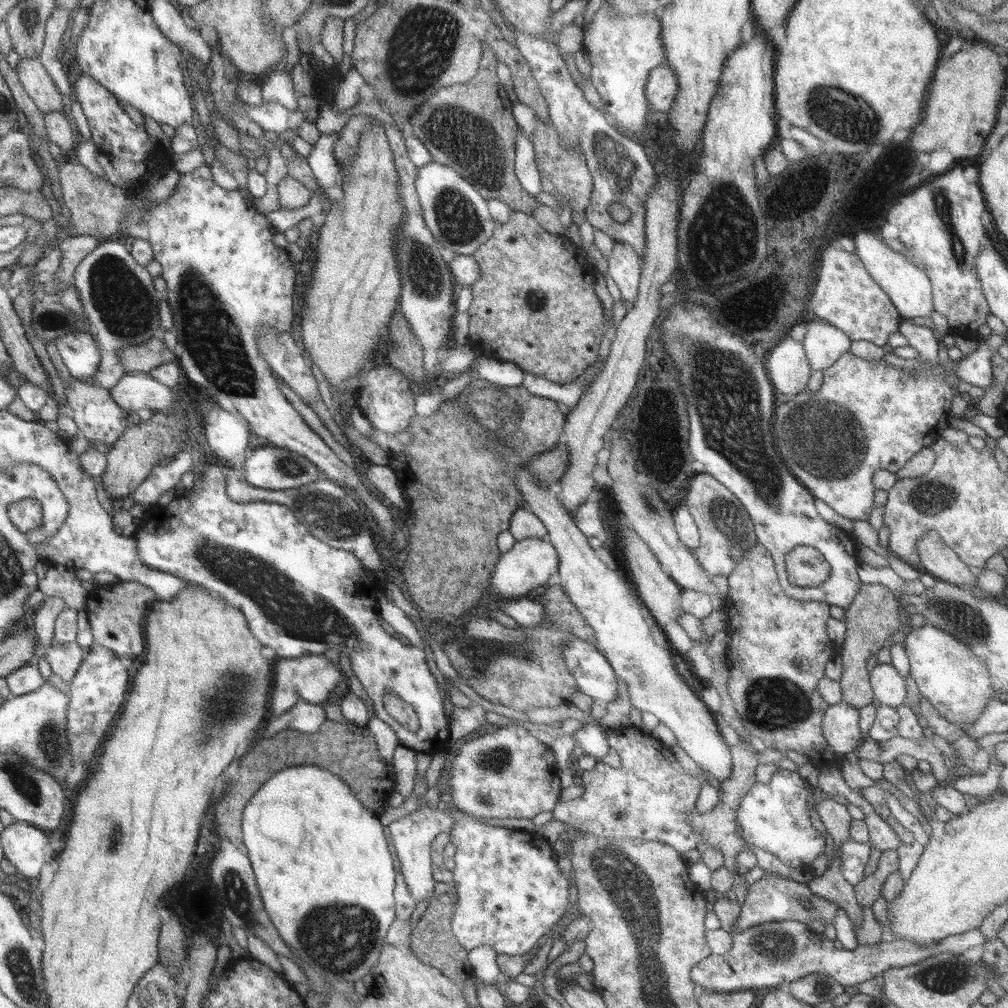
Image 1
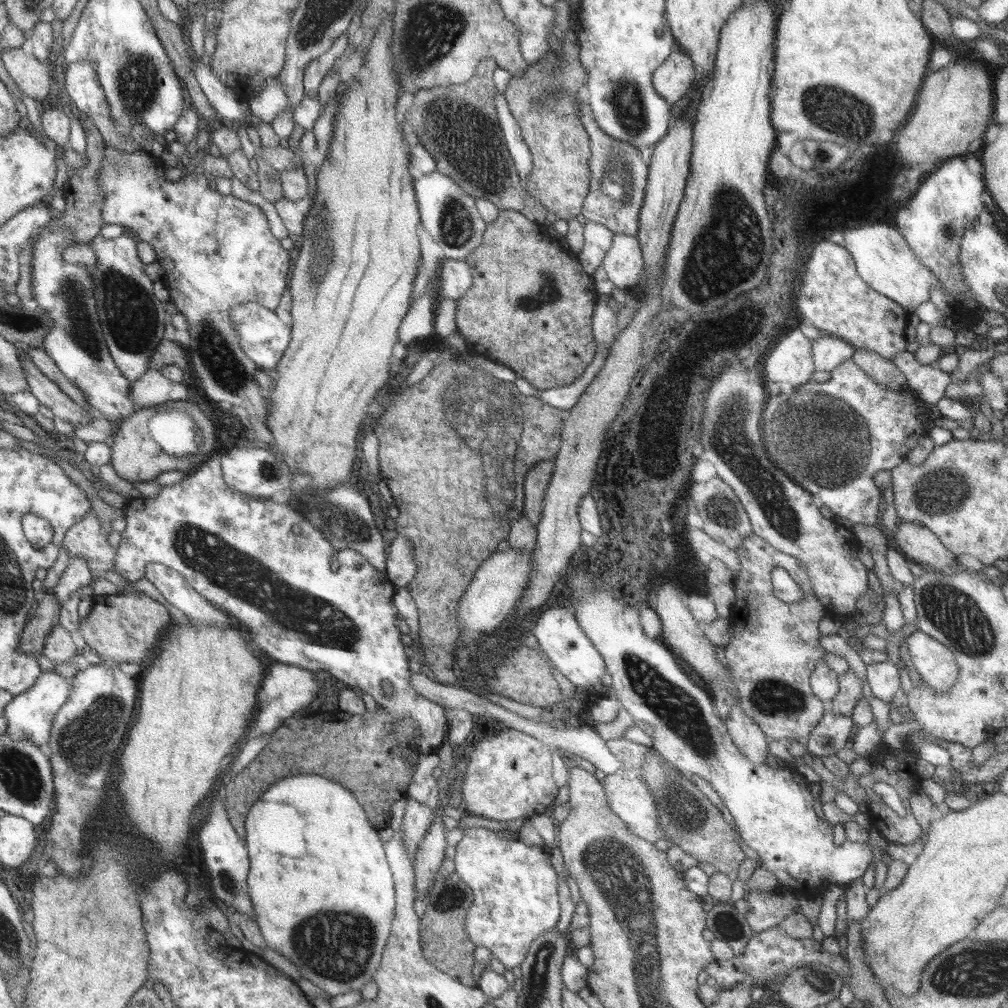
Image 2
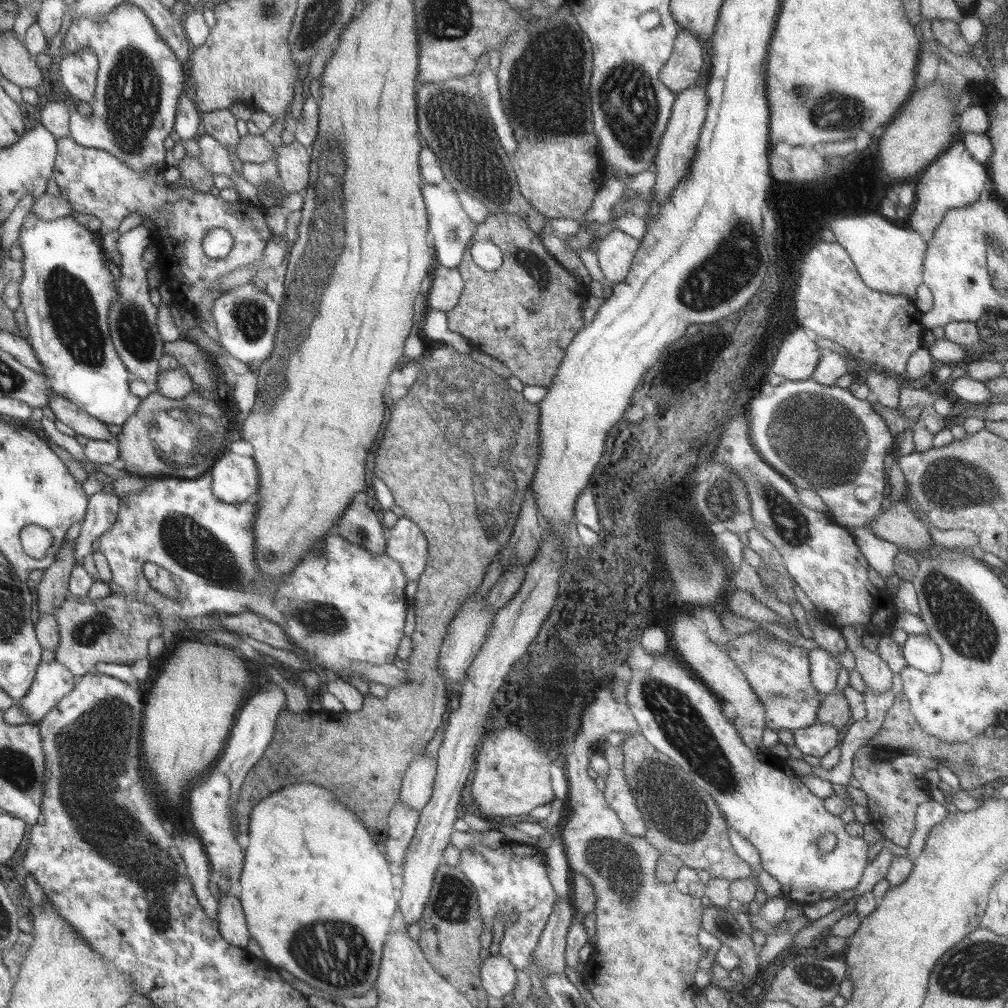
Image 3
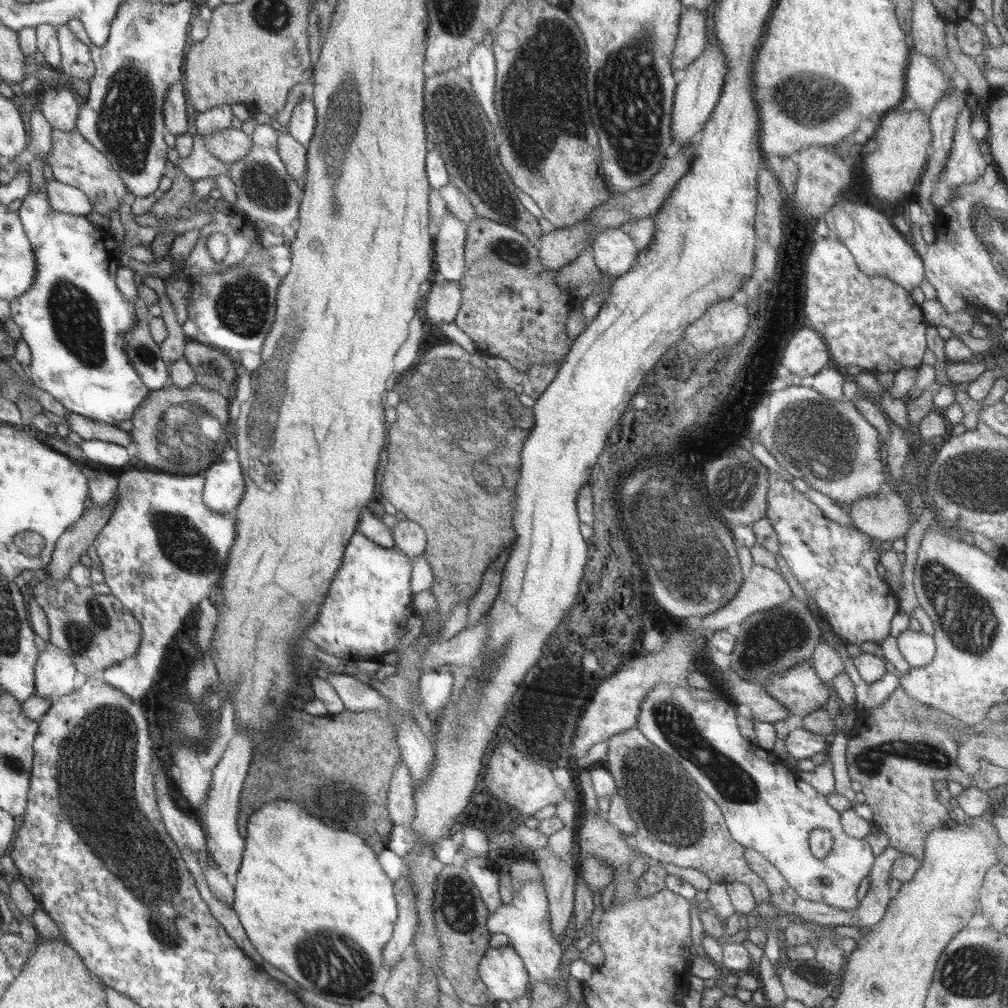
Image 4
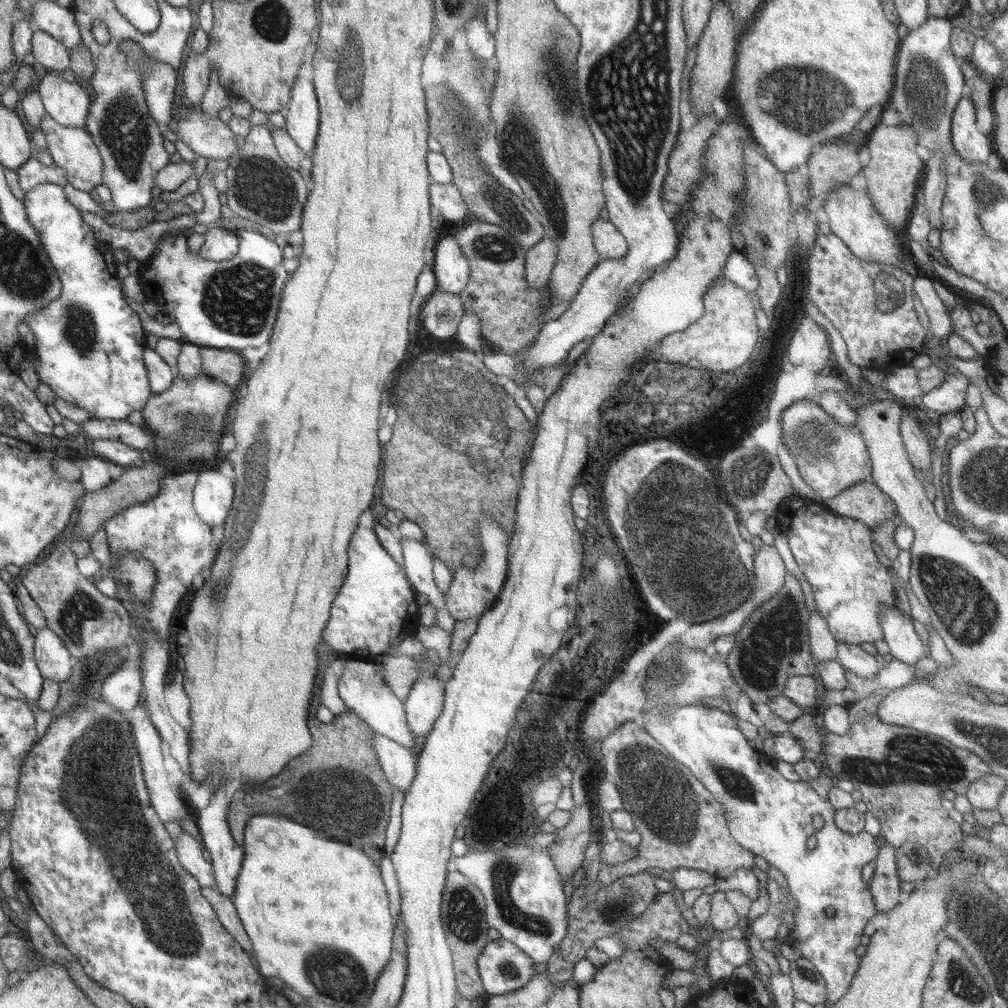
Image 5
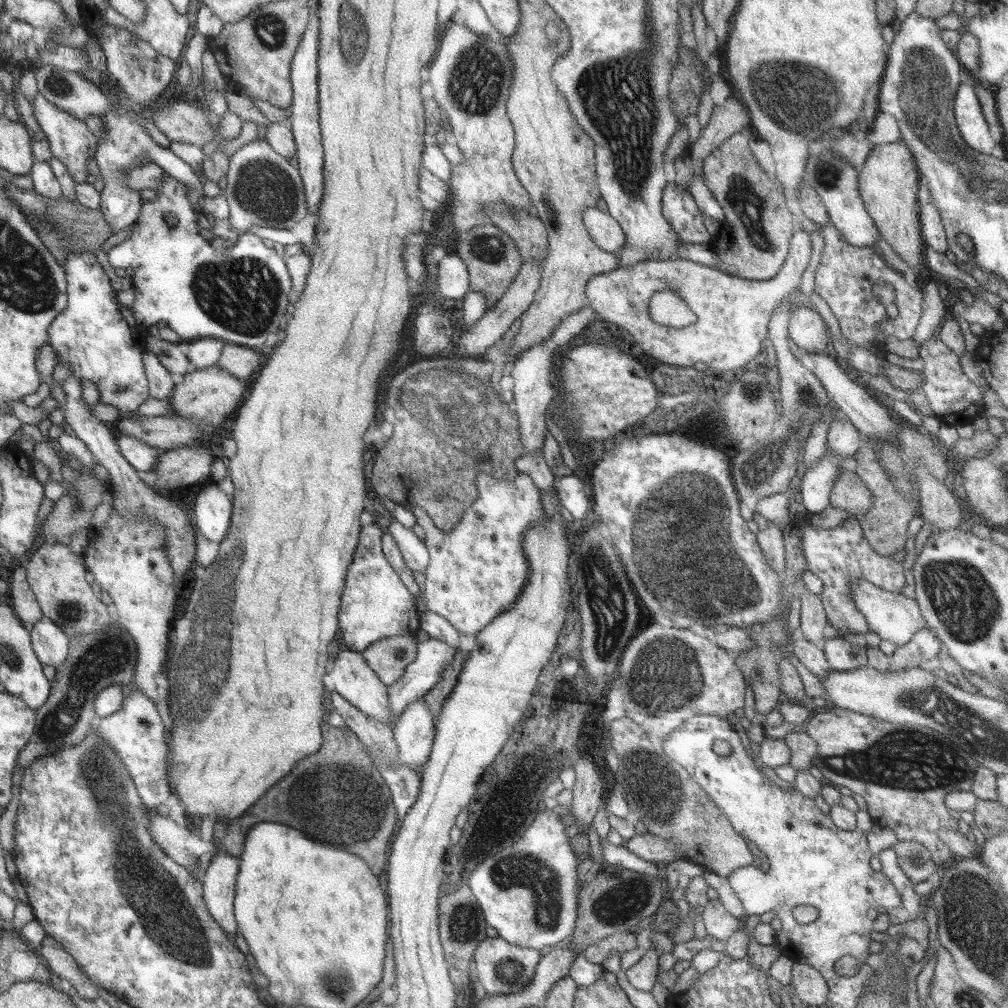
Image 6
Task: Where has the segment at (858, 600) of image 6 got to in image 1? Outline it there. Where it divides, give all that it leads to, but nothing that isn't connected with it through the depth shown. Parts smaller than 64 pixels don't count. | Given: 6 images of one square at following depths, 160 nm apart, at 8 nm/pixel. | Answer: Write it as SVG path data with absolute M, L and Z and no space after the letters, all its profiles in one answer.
M927 622L921 627L911 627L902 645L909 658L910 675L917 682L921 696L961 731L972 726L995 694L986 664L970 656L972 649L962 639Z

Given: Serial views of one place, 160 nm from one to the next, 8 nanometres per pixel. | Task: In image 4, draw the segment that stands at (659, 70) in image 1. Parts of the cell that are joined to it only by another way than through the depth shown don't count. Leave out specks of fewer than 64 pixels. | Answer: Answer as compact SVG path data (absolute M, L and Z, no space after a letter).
M684 7L672 67L676 70L686 68L699 58L705 48L706 11Z

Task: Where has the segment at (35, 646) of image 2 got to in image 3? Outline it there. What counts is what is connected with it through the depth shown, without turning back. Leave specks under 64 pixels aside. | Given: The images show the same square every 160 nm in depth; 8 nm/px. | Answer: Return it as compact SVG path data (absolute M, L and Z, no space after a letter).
M74 542L64 543L64 546L59 548L55 562L50 568L44 569L42 582L35 586L39 596L38 615L54 615L56 609L65 601L69 593L71 570L75 567L73 546Z

